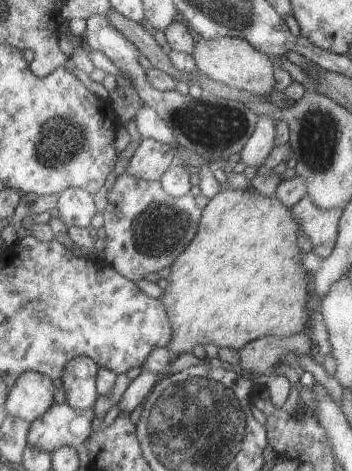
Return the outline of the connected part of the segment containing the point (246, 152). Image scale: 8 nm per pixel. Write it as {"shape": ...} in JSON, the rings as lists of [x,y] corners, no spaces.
{"shape":[[[259,115],[255,123],[253,134],[247,144],[241,149],[240,161],[246,166],[258,168],[263,166],[263,161],[274,147],[276,121],[272,117]]]}

